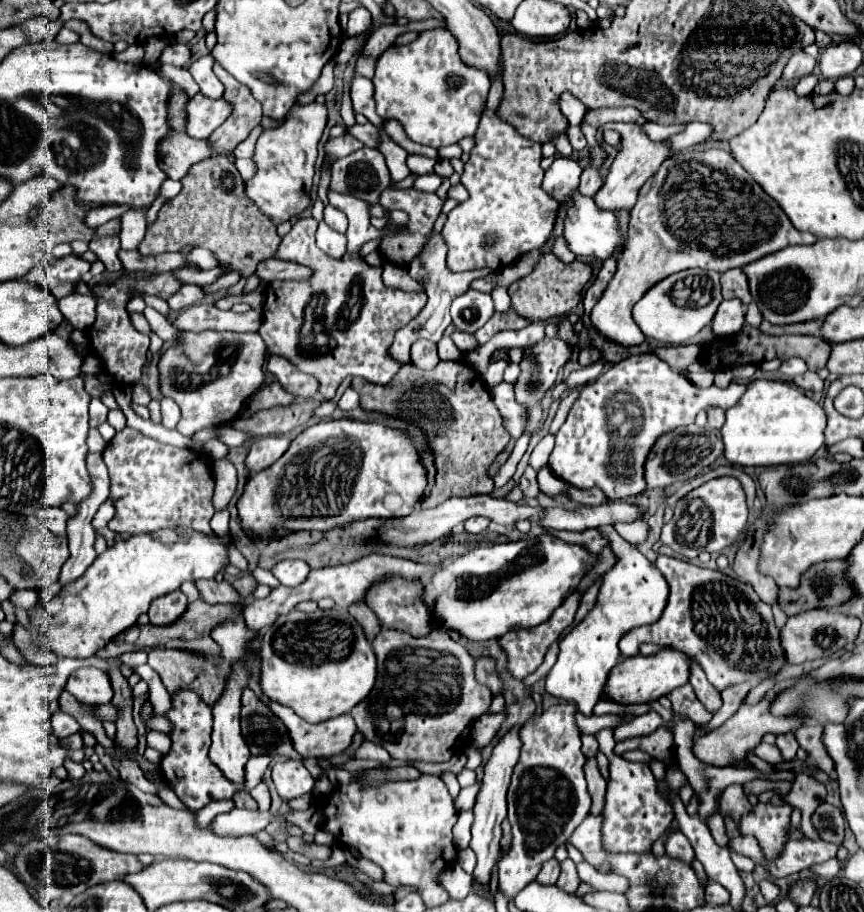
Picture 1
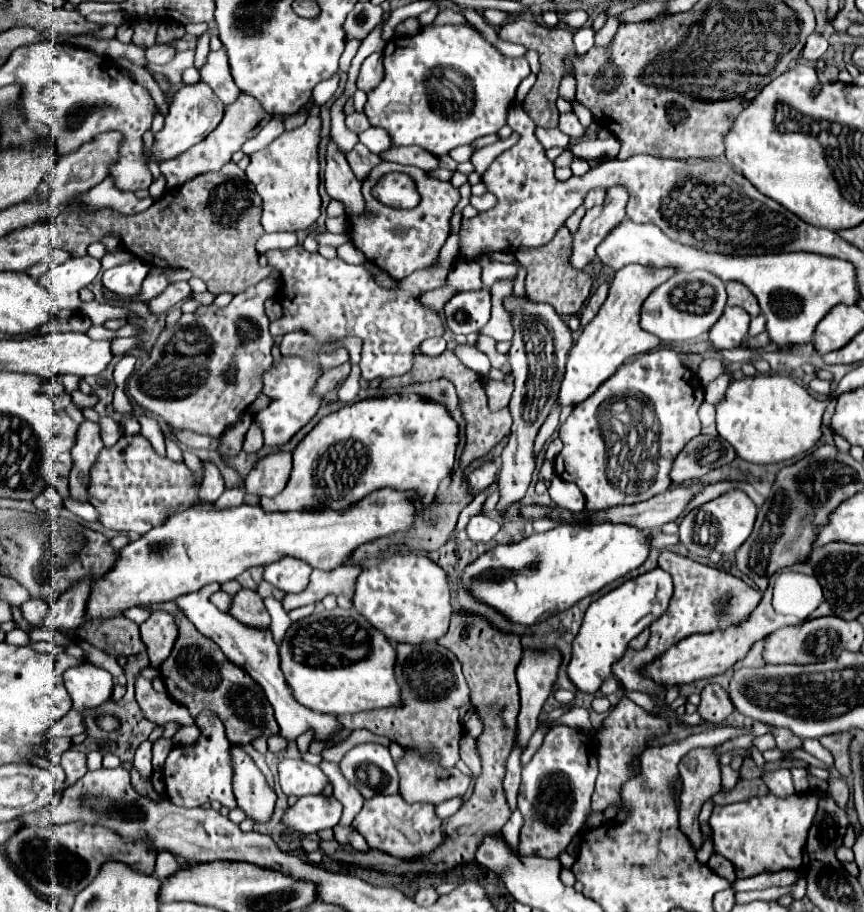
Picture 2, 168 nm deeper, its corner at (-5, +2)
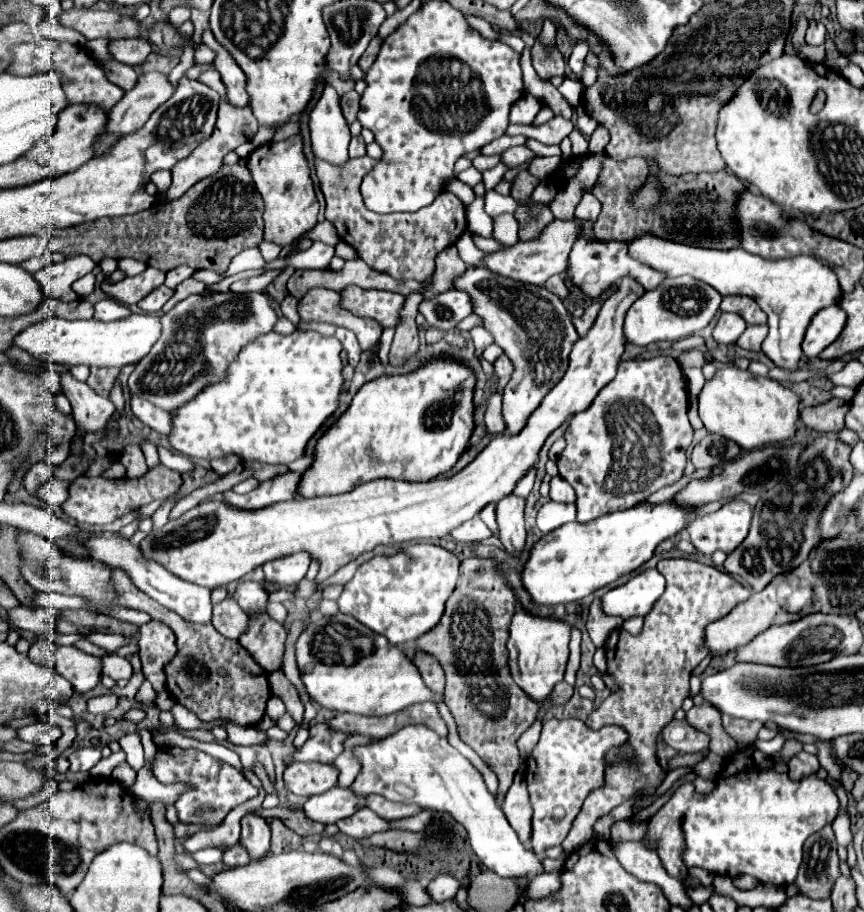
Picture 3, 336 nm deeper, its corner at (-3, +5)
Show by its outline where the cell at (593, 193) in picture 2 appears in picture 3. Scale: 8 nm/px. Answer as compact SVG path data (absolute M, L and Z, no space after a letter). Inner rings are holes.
M584 194L584 196L582 196L582 200L580 200L580 202L578 202L578 206L576 206L574 216L576 216L576 218L580 218L580 220L596 222L598 214L600 214L600 202L598 202L592 194Z

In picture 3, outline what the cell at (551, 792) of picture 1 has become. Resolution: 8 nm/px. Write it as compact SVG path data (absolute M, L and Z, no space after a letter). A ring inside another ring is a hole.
M578 718L568 720L548 720L542 726L540 740L526 760L526 782L530 792L530 802L534 808L532 818L532 850L536 856L544 856L544 850L564 842L578 816L586 796L604 786L604 756L610 748L624 744L628 734L620 726L604 726L600 730L588 728Z

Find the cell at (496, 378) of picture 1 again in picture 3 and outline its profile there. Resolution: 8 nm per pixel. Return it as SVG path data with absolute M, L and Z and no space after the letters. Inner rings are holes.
M496 392L490 396L488 408L486 408L486 416L484 416L486 428L492 434L502 434L504 432L504 418L502 418L502 396Z

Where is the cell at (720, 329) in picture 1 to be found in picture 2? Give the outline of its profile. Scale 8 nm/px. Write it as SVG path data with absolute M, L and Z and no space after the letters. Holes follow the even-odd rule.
M726 307L722 313L722 319L710 329L708 337L714 347L718 349L732 349L738 347L738 343L746 337L750 325L750 315L742 307Z

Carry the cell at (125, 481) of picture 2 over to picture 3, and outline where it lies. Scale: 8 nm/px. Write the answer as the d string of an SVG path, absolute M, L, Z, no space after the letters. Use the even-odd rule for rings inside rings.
M166 466L150 468L150 472L142 478L124 478L124 480L104 480L102 476L96 478L84 478L78 476L68 486L68 500L60 506L66 516L74 518L78 524L86 526L104 526L114 522L116 518L128 514L130 510L136 510L140 506L146 506L154 500L162 500L172 496L182 486L182 476L176 470L170 470Z

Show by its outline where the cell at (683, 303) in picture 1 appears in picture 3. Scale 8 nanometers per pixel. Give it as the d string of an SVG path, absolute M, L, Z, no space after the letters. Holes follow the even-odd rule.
M692 276L668 278L664 284L654 290L644 292L628 310L624 320L624 338L634 346L648 346L652 342L674 342L686 338L690 334L700 332L708 326L708 322L718 312L722 296L712 290L708 284L700 280L692 280Z

